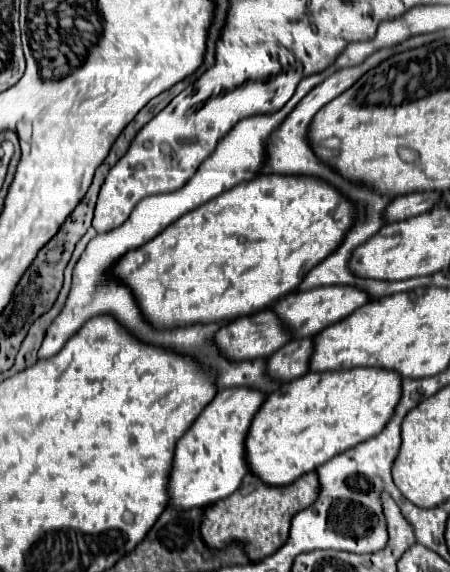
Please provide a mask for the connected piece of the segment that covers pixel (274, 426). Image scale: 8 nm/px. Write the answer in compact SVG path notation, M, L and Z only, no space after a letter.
M355 368L355 370L329 370L329 372L307 372L305 376L285 382L279 390L267 396L265 404L255 414L247 446L249 468L257 474L263 482L271 486L287 486L301 478L307 472L313 472L329 458L369 440L375 438L389 418L393 418L393 410L401 400L401 376L395 370L385 368Z

